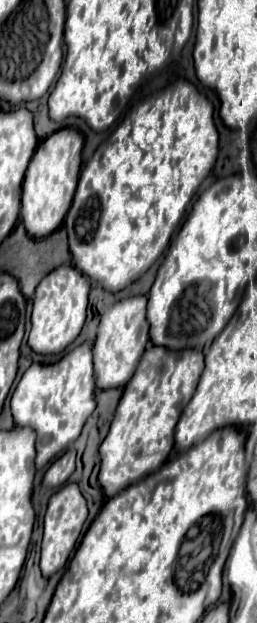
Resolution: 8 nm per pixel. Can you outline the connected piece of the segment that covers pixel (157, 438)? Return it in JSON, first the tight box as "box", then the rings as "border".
{"box":[98,344,204,496],"border":[[[148,344],[134,376],[122,390],[110,430],[100,446],[100,474],[98,480],[104,494],[116,496],[132,482],[156,472],[174,448],[174,428],[182,408],[192,398],[198,378],[204,370],[204,354],[200,348],[186,348],[174,352],[166,346]]]}

